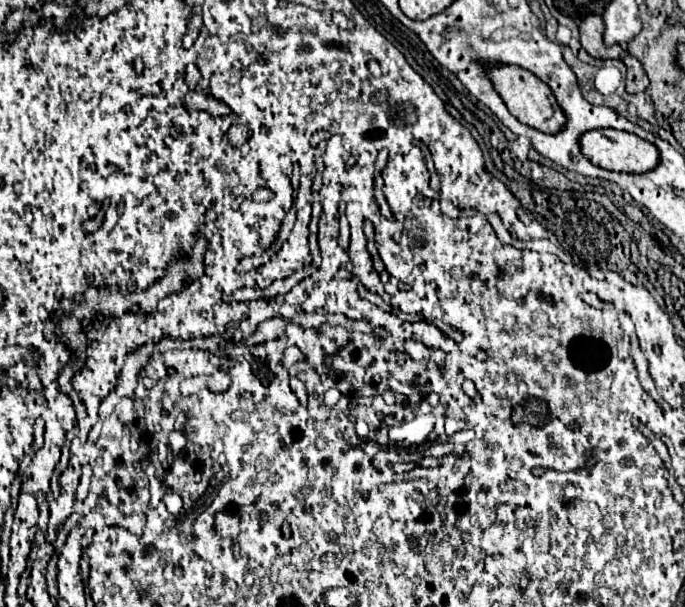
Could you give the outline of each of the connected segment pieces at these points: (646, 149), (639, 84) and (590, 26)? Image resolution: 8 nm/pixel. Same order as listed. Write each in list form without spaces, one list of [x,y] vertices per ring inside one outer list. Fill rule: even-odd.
[[[600,128],[600,130],[588,130],[578,140],[582,154],[596,166],[604,170],[616,170],[616,172],[630,172],[640,174],[646,170],[652,170],[658,164],[658,150],[648,140],[642,140],[636,134],[614,130],[614,128]]]
[[[626,54],[622,58],[622,62],[626,64],[626,74],[628,74],[628,80],[626,80],[626,92],[628,94],[636,94],[636,92],[644,92],[648,88],[648,76],[642,68],[642,64],[632,58],[630,54]]]
[[[588,16],[580,23],[580,42],[582,48],[592,56],[592,58],[608,58],[610,48],[604,46],[602,42],[602,32],[604,32],[604,22],[600,16]]]

